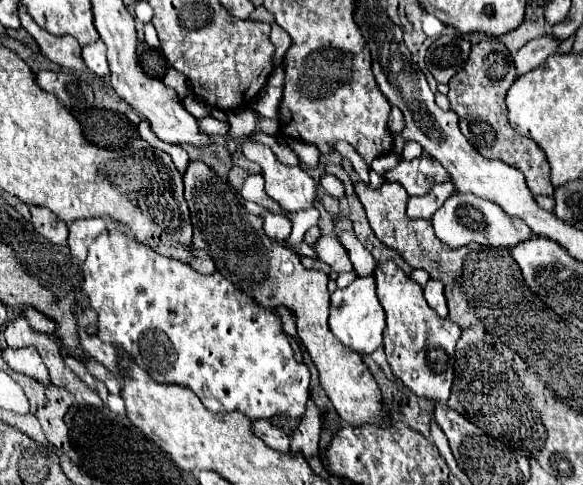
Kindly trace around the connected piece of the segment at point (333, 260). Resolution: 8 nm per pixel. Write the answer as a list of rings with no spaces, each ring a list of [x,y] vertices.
[[[324,233],[318,237],[318,241],[312,245],[316,259],[324,261],[326,265],[332,267],[332,271],[340,273],[340,271],[352,271],[350,259],[346,257],[346,249],[338,243],[336,237]]]

